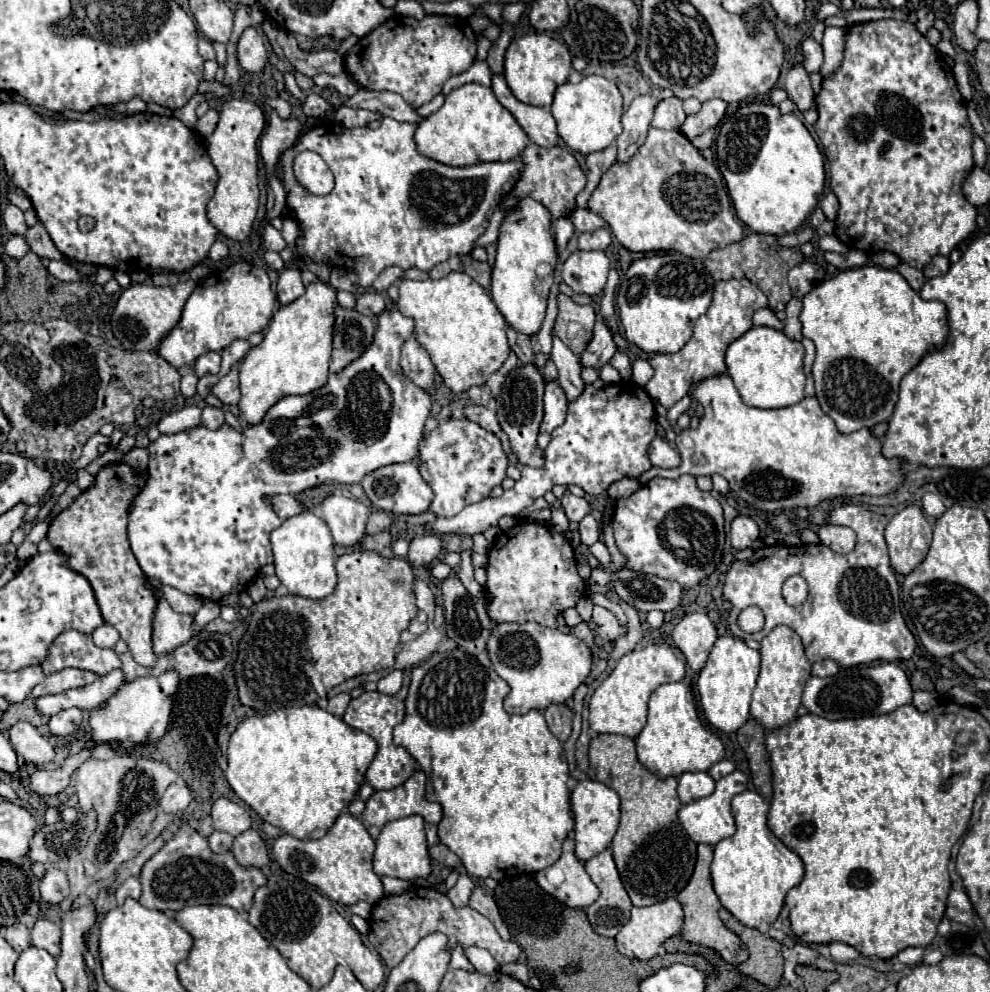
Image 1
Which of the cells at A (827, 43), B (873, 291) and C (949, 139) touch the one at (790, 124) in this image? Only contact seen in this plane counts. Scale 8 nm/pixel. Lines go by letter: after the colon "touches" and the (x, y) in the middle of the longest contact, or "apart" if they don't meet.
A: apart
B: apart
C: touches (818, 144)

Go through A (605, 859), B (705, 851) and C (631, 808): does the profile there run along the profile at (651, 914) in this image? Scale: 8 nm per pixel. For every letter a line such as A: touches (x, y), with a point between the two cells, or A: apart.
A: touches (625, 923)
B: touches (683, 914)
C: touches (654, 903)

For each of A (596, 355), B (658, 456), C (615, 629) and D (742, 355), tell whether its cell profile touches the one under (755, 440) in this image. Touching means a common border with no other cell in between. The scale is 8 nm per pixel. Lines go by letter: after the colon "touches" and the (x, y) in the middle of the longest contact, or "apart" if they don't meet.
A: apart
B: touches (672, 467)
C: apart
D: touches (753, 405)

